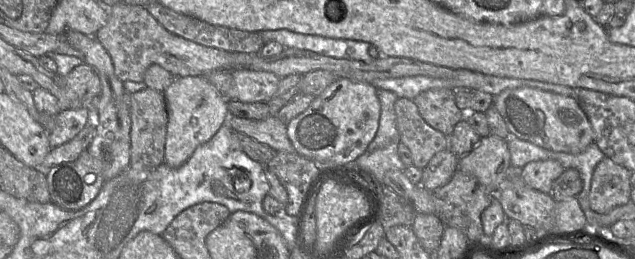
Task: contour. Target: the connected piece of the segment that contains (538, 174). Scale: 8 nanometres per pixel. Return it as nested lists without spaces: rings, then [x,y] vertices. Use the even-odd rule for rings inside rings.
[[[555,160],[533,161],[522,168],[521,177],[531,188],[550,194],[553,182],[564,170],[564,167]]]

